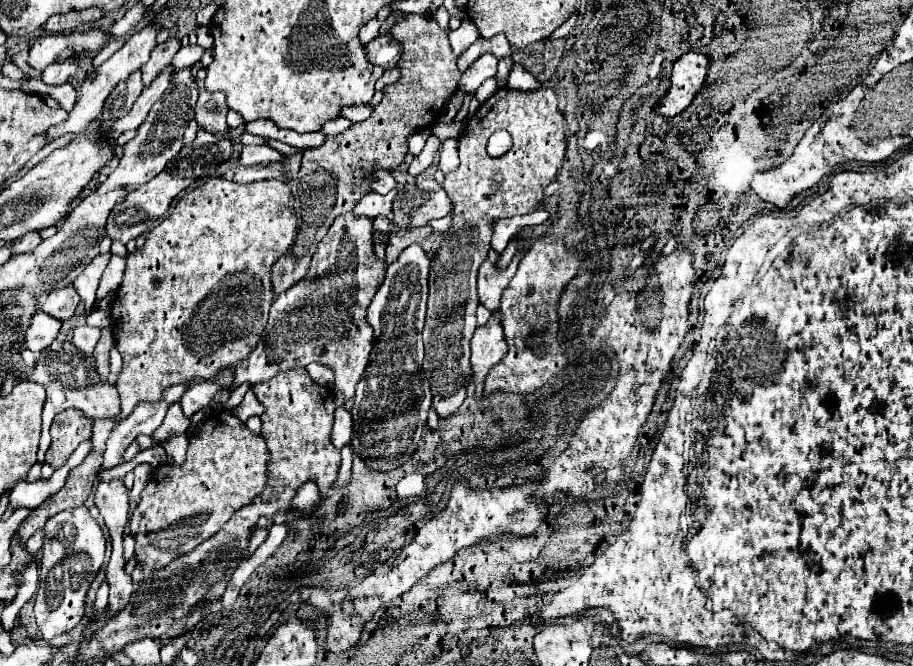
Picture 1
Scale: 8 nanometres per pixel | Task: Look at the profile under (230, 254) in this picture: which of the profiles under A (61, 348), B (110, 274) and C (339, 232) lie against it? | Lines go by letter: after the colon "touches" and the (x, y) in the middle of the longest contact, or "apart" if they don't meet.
A: touches (118, 396)
B: touches (122, 276)
C: touches (259, 335)

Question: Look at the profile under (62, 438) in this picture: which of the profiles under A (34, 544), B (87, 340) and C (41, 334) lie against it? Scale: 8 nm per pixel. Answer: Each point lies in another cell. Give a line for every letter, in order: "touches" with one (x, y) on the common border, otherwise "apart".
A: apart
B: apart
C: apart

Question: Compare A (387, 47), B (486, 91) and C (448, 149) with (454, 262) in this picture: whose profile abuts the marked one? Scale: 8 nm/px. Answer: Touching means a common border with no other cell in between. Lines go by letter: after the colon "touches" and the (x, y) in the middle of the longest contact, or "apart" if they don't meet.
A: apart
B: touches (490, 97)
C: touches (458, 158)

